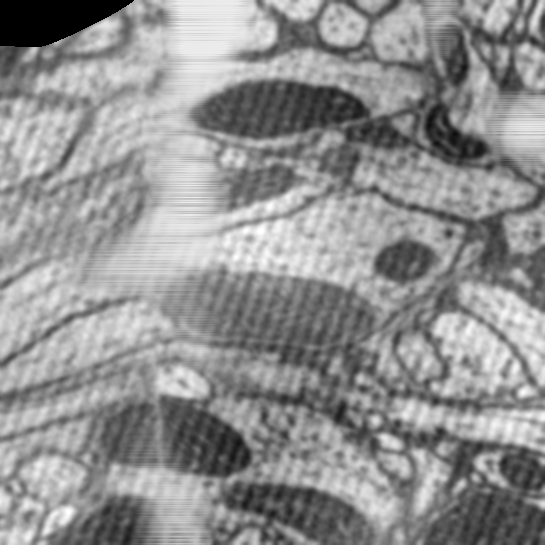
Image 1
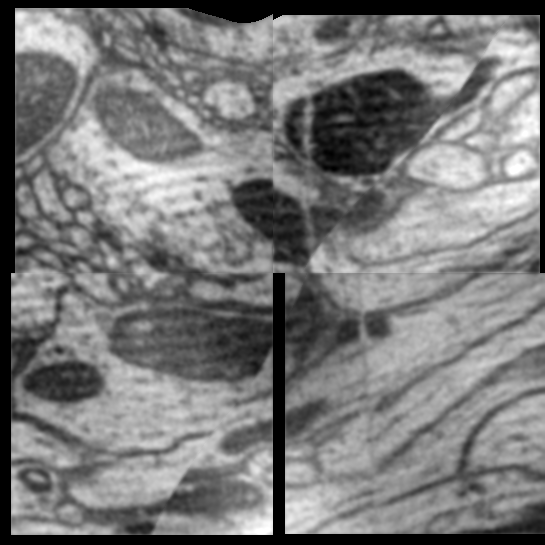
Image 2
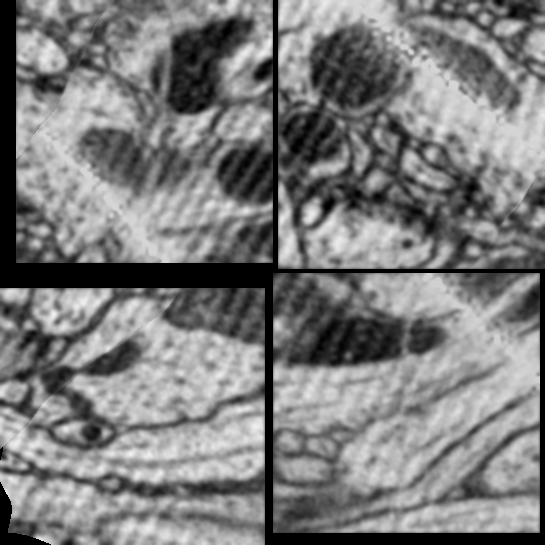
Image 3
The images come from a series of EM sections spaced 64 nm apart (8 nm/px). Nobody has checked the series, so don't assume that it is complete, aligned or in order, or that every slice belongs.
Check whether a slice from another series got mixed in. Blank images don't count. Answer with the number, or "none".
none

